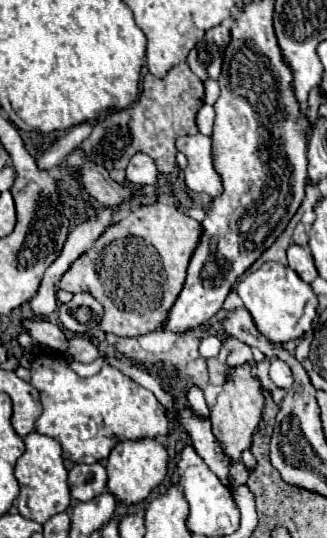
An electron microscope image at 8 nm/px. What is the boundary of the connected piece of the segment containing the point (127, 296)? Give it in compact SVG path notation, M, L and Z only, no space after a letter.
M155 202L151 206L135 206L125 218L107 226L107 230L95 240L95 246L81 254L71 268L63 274L59 286L67 292L89 292L103 306L103 318L99 328L103 332L113 332L117 336L137 338L159 330L167 322L167 314L179 296L185 282L185 270L189 258L201 236L201 224L187 214L179 212L175 206Z

